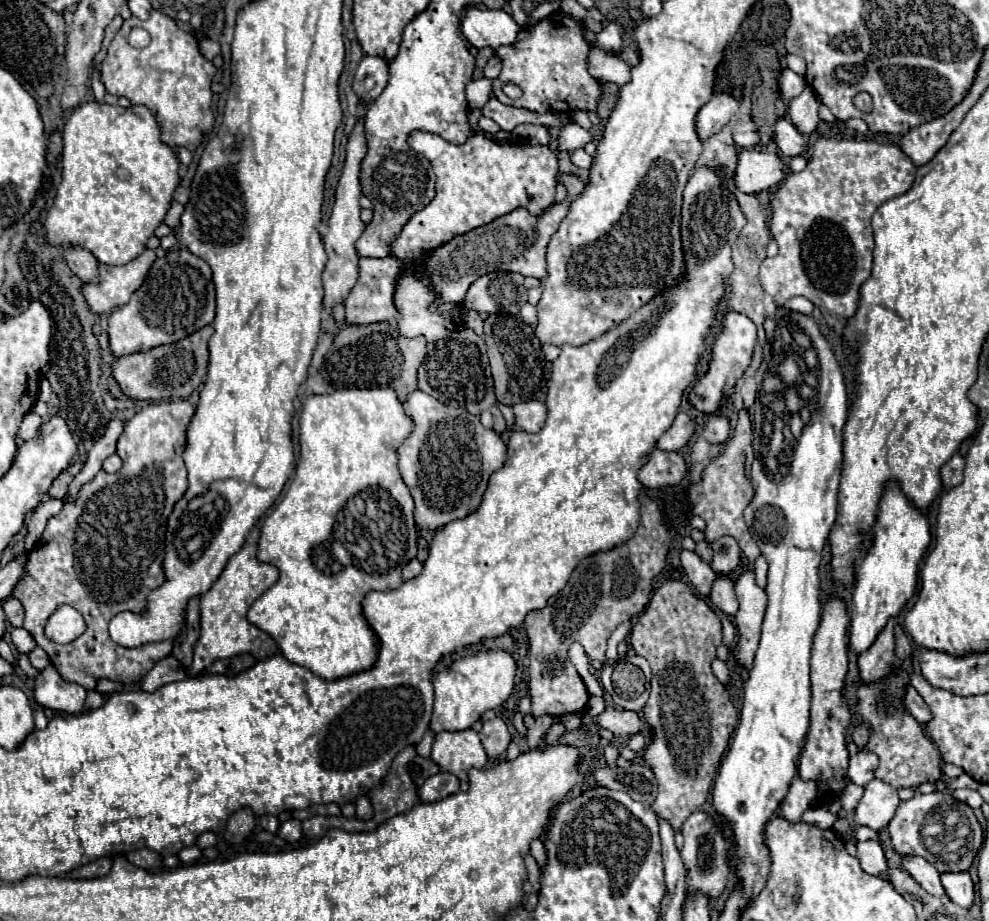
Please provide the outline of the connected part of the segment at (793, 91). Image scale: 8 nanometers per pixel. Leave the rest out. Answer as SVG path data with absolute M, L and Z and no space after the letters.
M783 69L781 77L779 77L779 91L785 103L789 103L791 99L795 99L805 87L805 79L799 77L797 73L793 73L791 69Z

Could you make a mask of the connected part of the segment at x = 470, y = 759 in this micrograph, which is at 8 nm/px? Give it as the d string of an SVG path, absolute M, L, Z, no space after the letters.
M441 731L435 735L431 759L447 773L453 773L461 781L467 781L471 767L485 767L487 755L477 731Z

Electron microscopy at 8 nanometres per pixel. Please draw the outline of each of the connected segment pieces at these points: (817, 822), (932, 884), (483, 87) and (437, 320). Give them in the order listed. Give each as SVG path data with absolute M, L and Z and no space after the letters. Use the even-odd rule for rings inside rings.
M819 805L807 809L807 811L803 813L803 817L801 817L803 823L811 823L811 825L815 825L815 827L819 827L819 829L831 829L833 823L835 823L835 819L837 819L835 813L825 811L825 809L819 807Z
M903 857L903 867L913 875L913 879L931 895L935 897L943 897L945 895L945 889L941 885L941 879L939 879L939 871L927 863L925 859L919 859L919 857Z
M483 77L483 79L471 81L467 85L467 101L469 101L469 107L471 109L481 109L487 103L487 99L489 99L491 93L493 93L493 79Z
M407 275L403 283L399 283L395 305L401 313L401 319L397 321L397 329L401 331L401 335L425 335L429 343L435 343L437 339L445 339L447 335L451 335L451 331L457 327L457 323L453 323L451 319L451 311L455 305L441 303L431 291L429 283L411 279L411 275ZM431 303L439 303L439 315L429 311Z

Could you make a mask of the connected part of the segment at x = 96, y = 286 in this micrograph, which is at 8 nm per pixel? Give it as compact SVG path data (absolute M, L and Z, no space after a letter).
M145 249L139 257L125 265L103 265L99 263L97 283L83 283L81 293L93 315L111 313L129 301L133 291L137 291L147 277L155 253Z

